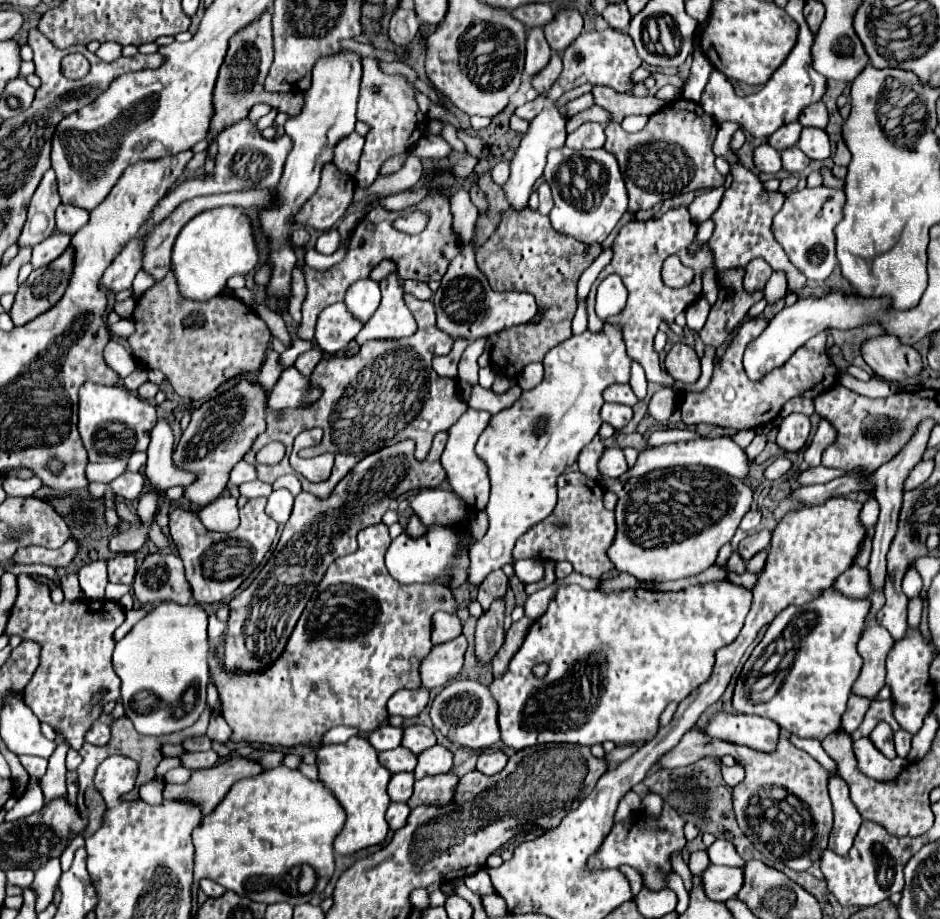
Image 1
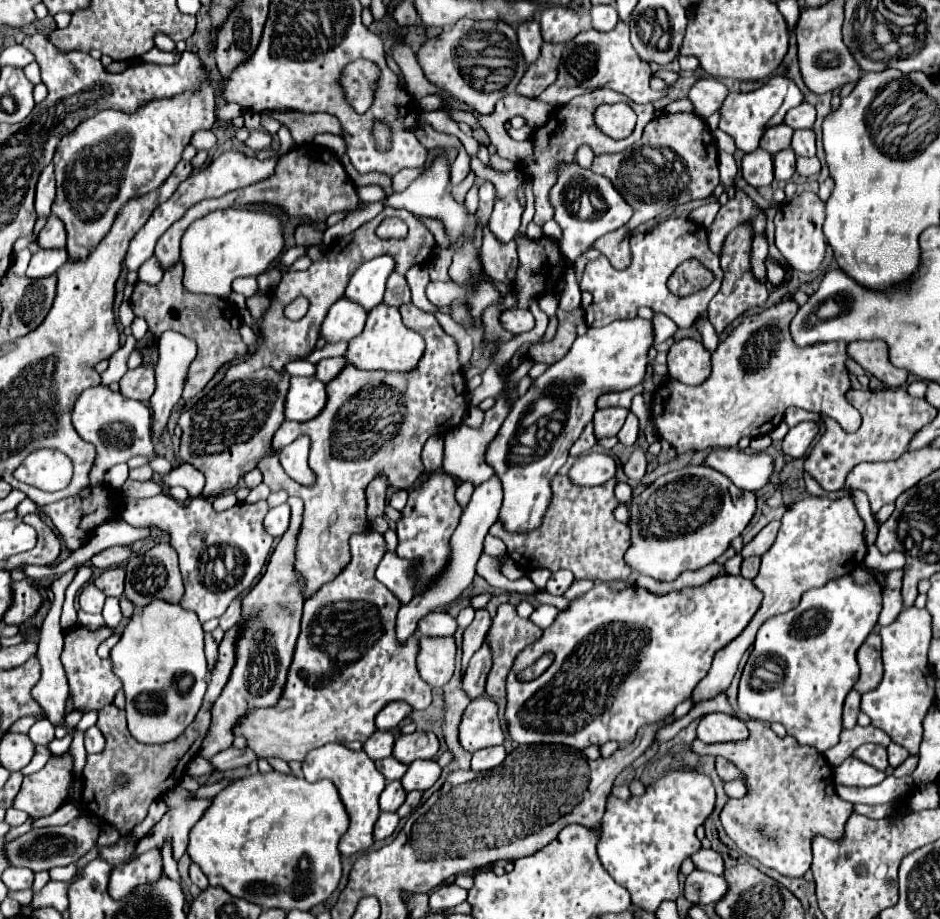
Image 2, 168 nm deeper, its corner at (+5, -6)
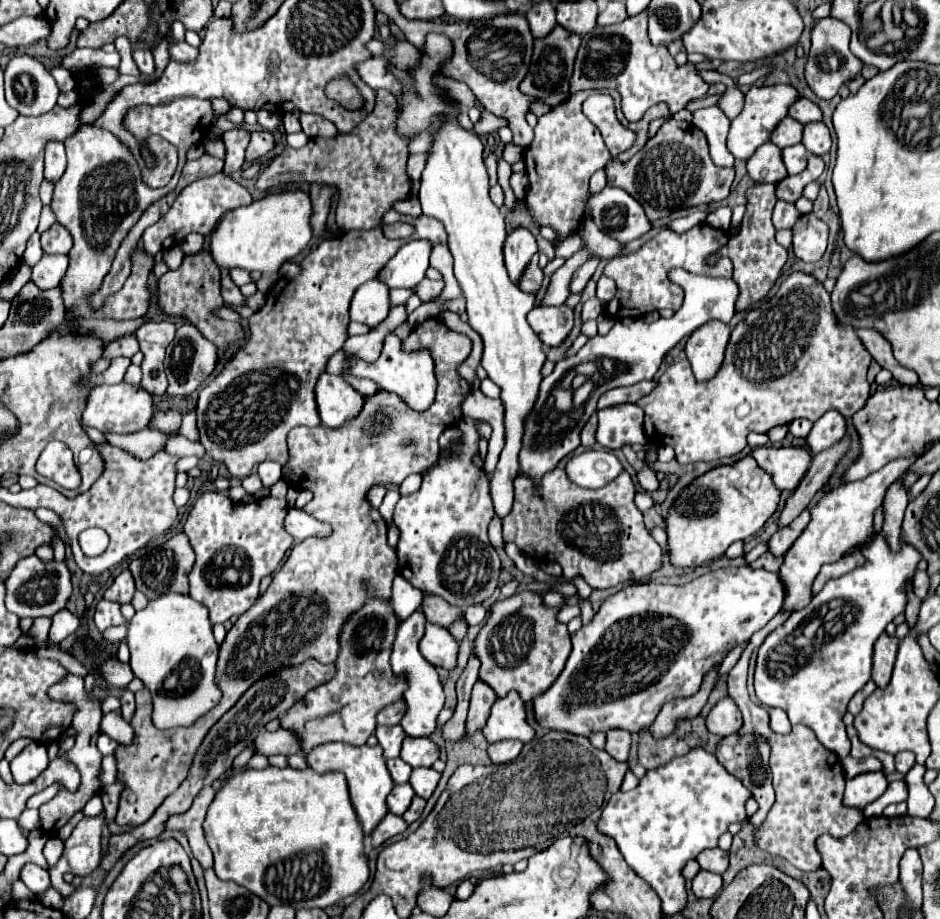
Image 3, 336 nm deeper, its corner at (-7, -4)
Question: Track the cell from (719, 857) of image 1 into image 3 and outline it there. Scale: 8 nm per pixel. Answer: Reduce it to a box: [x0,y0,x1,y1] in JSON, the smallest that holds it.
[696,848,728,874]

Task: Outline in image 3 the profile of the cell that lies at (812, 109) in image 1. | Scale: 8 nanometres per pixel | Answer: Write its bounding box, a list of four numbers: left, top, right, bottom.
[788,96,822,124]

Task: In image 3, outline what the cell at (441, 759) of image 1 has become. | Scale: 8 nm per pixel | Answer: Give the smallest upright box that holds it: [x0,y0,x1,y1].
[410,768,440,800]

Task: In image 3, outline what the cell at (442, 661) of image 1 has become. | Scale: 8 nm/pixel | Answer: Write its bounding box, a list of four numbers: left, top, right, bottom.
[420,622,458,670]

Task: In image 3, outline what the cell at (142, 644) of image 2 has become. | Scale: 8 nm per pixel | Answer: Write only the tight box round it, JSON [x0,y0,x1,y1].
[126,594,222,728]

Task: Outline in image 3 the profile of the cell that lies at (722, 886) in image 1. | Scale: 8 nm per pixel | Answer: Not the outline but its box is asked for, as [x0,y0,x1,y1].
[692,870,722,898]

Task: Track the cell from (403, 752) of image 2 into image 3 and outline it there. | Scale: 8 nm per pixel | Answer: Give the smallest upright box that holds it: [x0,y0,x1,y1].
[400,738,438,768]

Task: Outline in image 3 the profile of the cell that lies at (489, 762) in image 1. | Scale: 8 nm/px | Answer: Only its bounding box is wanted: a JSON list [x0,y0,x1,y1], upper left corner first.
[488,740,524,764]

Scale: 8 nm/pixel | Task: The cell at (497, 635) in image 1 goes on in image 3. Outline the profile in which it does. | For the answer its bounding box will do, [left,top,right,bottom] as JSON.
[466,680,496,738]

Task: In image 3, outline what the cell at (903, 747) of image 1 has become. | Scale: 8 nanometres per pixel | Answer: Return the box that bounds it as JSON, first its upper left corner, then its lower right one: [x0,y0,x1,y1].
[894,752,916,774]

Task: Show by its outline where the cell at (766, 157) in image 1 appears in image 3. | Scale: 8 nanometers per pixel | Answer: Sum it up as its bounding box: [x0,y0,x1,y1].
[748,142,788,184]

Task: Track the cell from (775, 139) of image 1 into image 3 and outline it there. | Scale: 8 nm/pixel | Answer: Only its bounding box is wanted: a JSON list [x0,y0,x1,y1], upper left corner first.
[770,116,802,148]

